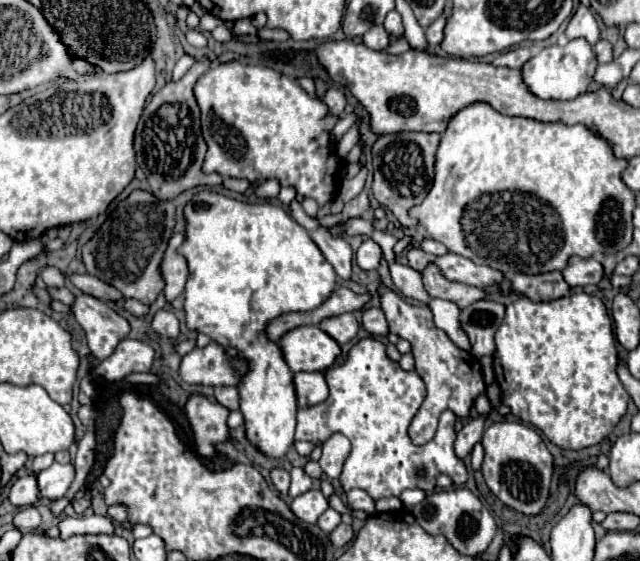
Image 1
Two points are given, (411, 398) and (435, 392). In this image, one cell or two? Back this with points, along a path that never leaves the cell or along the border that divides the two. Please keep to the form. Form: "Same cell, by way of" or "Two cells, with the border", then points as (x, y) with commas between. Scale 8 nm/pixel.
Two cells, with the border (415, 370), (424, 382), (425, 398), (423, 398), (420, 410), (416, 413), (412, 423), (410, 423), (410, 438)

